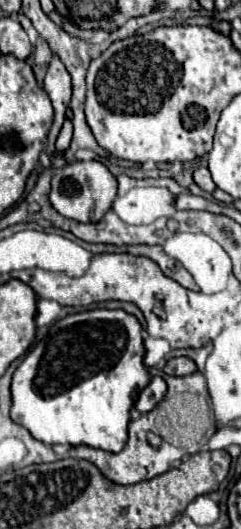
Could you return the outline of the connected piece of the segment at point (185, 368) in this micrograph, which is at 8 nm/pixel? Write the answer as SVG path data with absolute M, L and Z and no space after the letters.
M177 357L177 359L169 359L167 365L163 367L163 373L165 375L171 375L171 377L183 377L183 375L191 375L195 373L197 367L191 359L187 357Z

